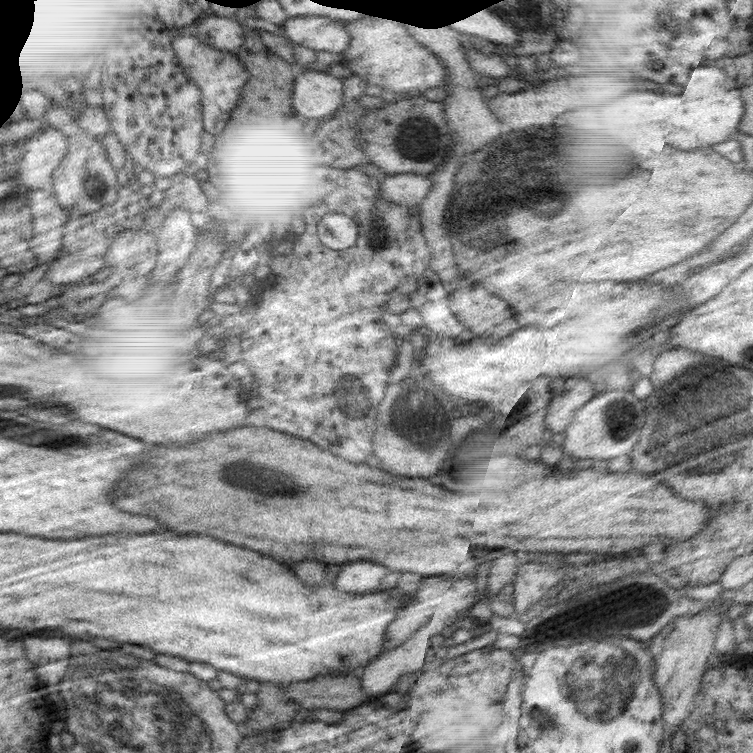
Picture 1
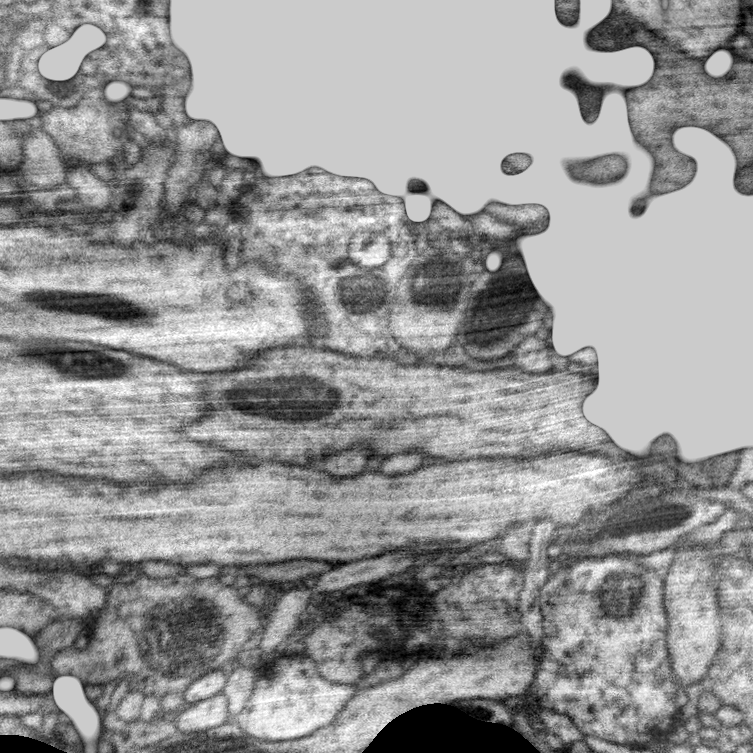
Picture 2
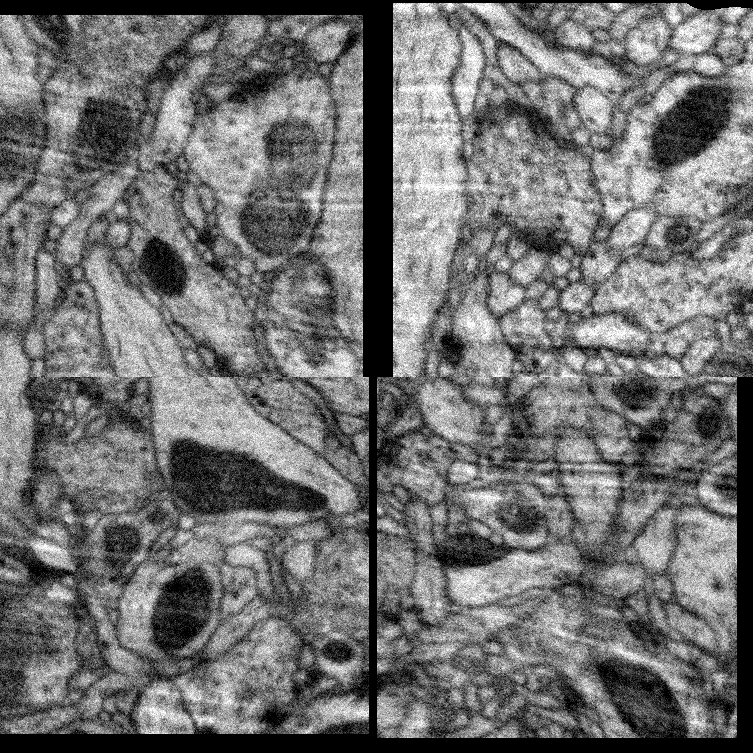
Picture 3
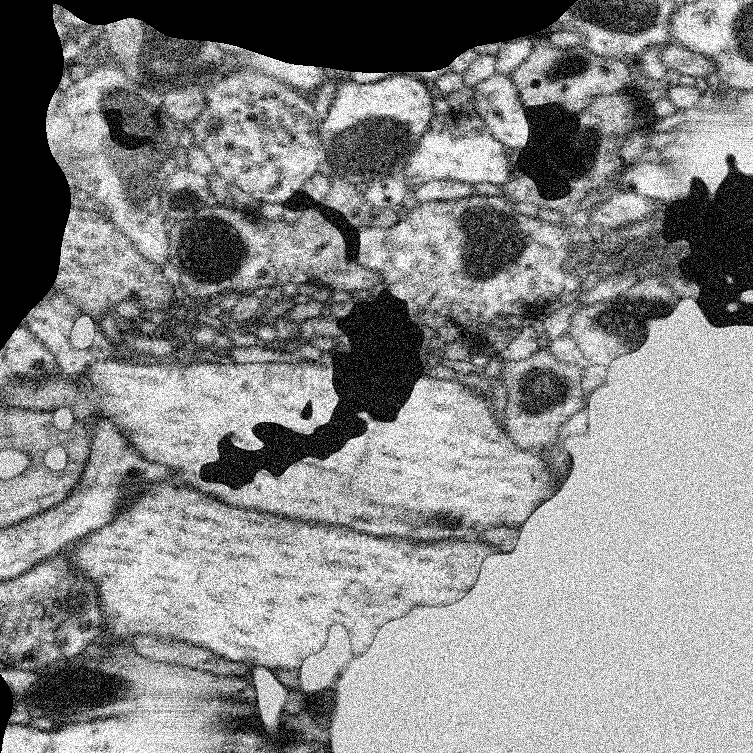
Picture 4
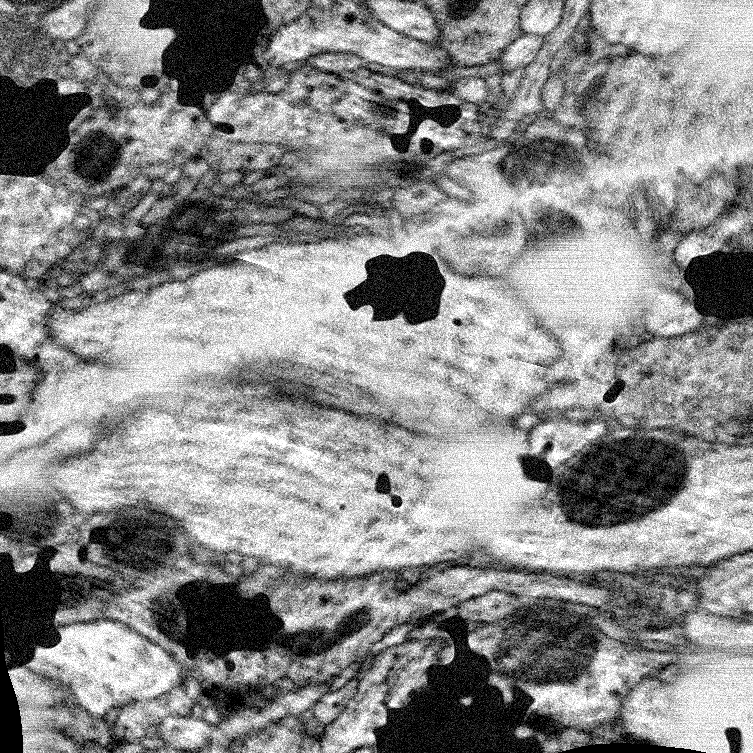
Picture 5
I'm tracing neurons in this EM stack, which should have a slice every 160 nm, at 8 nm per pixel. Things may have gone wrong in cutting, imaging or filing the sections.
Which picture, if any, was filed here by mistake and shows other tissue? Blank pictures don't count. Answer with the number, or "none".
3

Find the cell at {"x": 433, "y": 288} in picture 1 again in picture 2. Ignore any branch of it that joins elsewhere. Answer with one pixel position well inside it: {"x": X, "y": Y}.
{"x": 498, "y": 231}

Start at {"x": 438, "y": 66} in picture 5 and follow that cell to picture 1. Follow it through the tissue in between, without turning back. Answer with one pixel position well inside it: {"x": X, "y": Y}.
{"x": 313, "y": 95}

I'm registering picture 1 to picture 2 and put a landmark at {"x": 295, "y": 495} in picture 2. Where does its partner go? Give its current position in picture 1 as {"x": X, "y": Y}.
{"x": 274, "y": 597}

